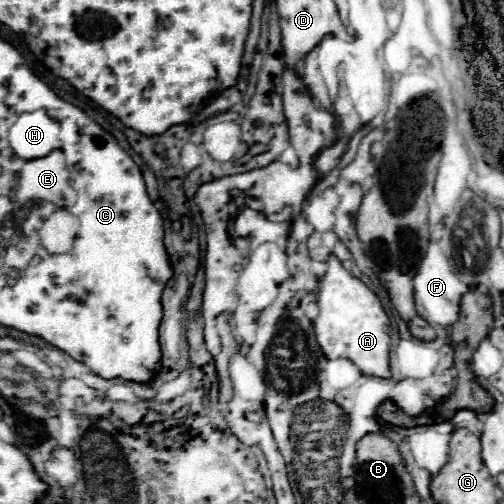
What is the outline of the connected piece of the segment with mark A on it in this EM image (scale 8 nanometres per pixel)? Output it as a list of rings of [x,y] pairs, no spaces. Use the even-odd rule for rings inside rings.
[[[332,254],[328,258],[328,270],[318,284],[318,308],[320,314],[314,320],[316,340],[328,358],[348,358],[362,374],[390,378],[388,352],[390,352],[390,320],[378,300],[378,296],[356,276],[352,276],[340,260]]]

